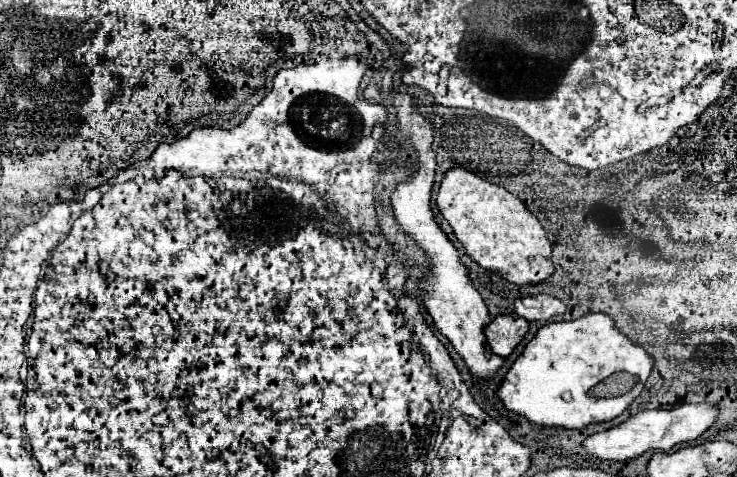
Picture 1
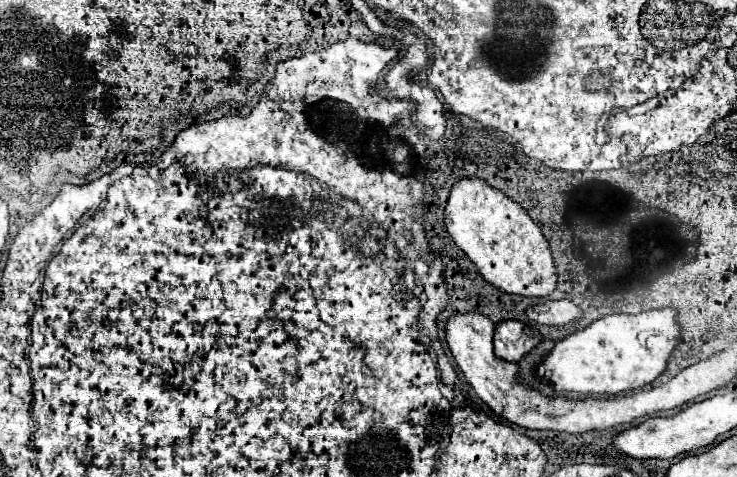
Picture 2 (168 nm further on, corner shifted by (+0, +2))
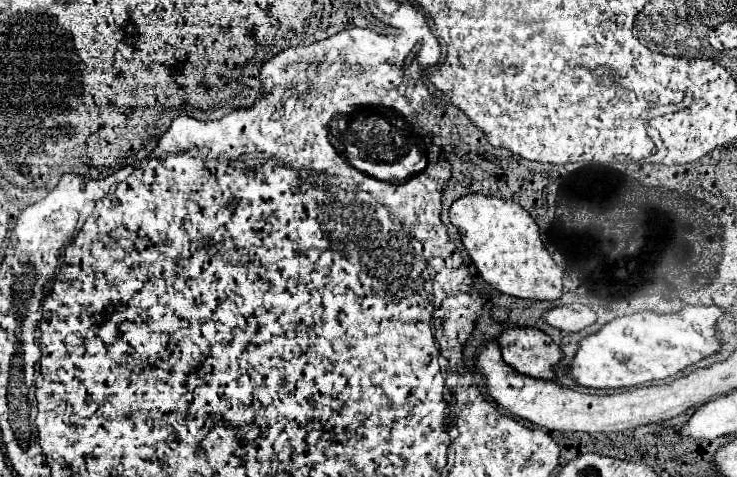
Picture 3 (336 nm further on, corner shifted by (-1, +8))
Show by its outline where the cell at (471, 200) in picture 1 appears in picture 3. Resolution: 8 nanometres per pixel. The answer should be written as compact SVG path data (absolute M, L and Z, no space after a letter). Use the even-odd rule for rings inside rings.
M475 192L455 200L449 218L457 226L463 246L487 284L517 298L557 300L561 296L561 268L543 246L539 226L517 202Z

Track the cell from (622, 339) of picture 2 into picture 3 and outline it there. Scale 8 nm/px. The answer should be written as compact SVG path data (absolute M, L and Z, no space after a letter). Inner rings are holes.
M693 304L671 314L651 310L619 316L579 342L567 376L589 388L631 388L665 380L719 350L719 340L715 338L715 320L719 316L721 308L717 306Z

